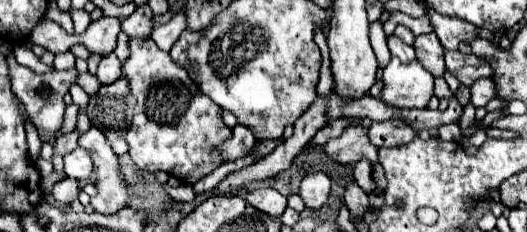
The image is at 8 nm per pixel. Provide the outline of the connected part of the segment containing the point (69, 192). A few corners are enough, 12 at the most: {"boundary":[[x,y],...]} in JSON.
{"boundary":[[66,178],[52,188],[52,196],[66,204],[80,192],[76,178]]}

